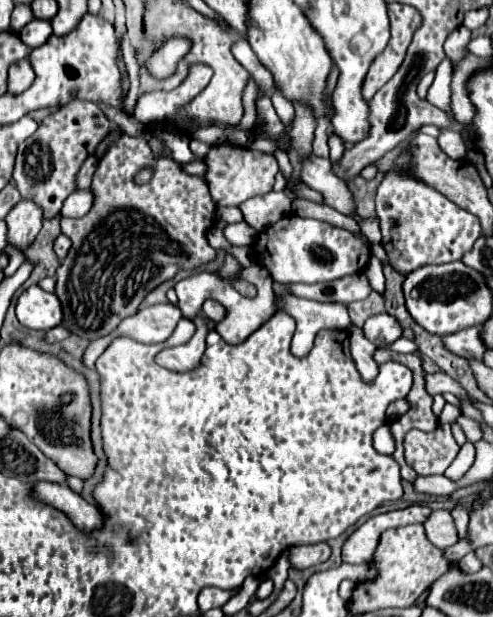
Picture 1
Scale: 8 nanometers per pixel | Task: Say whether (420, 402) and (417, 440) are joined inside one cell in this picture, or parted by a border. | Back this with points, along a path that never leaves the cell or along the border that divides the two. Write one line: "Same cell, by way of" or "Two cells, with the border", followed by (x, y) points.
Two cells, with the border (418, 476), (417, 472), (406, 462), (404, 456), (405, 435), (413, 429), (433, 432), (439, 426), (439, 423)

